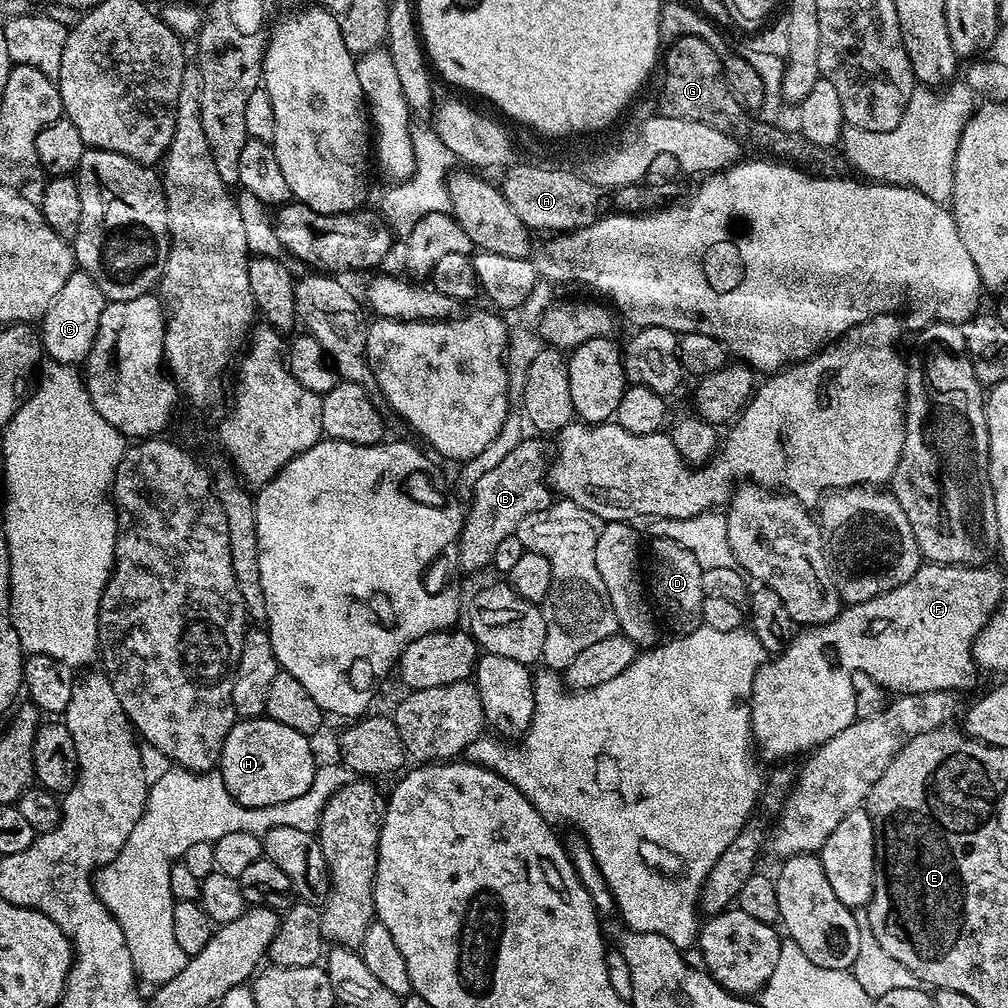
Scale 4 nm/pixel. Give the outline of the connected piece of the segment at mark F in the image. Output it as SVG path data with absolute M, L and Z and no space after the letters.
M924 562L910 582L902 582L902 586L861 604L841 607L840 613L830 622L797 631L784 651L765 662L754 678L752 738L759 755L776 760L772 762L784 762L787 756L811 753L834 738L834 734L842 734L842 730L857 719L852 676L858 670L867 670L871 676L884 678L888 672L888 656L912 656L912 672L900 672L896 676L901 693L956 694L959 688L970 687L978 673L978 665L972 658L976 635L1005 599L1004 580L999 570L992 567Z

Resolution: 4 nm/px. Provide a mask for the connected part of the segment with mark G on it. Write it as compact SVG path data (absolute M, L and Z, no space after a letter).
M700 36L680 37L667 45L662 56L664 81L660 84L659 115L670 118L686 118L690 122L706 122L714 130L732 136L745 149L757 148L757 153L780 162L791 162L810 176L821 176L827 180L838 180L849 171L843 151L835 147L818 146L810 142L799 130L787 132L780 124L764 125L749 109L745 108L732 92L724 75L720 56Z

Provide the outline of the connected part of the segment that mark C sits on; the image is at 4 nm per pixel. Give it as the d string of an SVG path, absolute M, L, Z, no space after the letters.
M73 270L70 278L66 278L66 286L58 290L46 314L39 321L43 355L48 360L57 360L59 364L83 365L94 346L94 338L98 334L98 318L102 318L105 303L102 290L98 290L98 282L94 282L90 274Z

